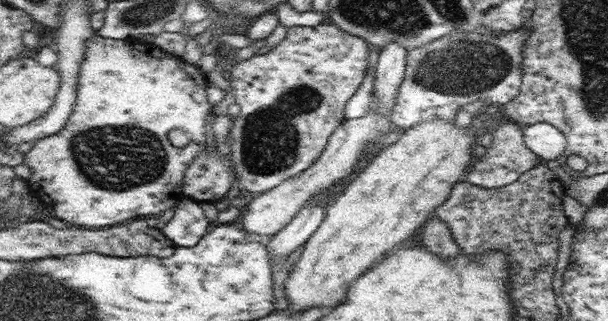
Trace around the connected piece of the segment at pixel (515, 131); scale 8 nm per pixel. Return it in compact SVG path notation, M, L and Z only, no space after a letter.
M502 117L497 129L492 132L494 138L491 144L486 149L482 157L475 159L472 165L467 169L464 178L473 185L478 185L487 189L495 189L507 186L526 171L537 167L543 163L542 157L534 154L533 151L525 145L522 134L522 127L509 120L507 117Z

